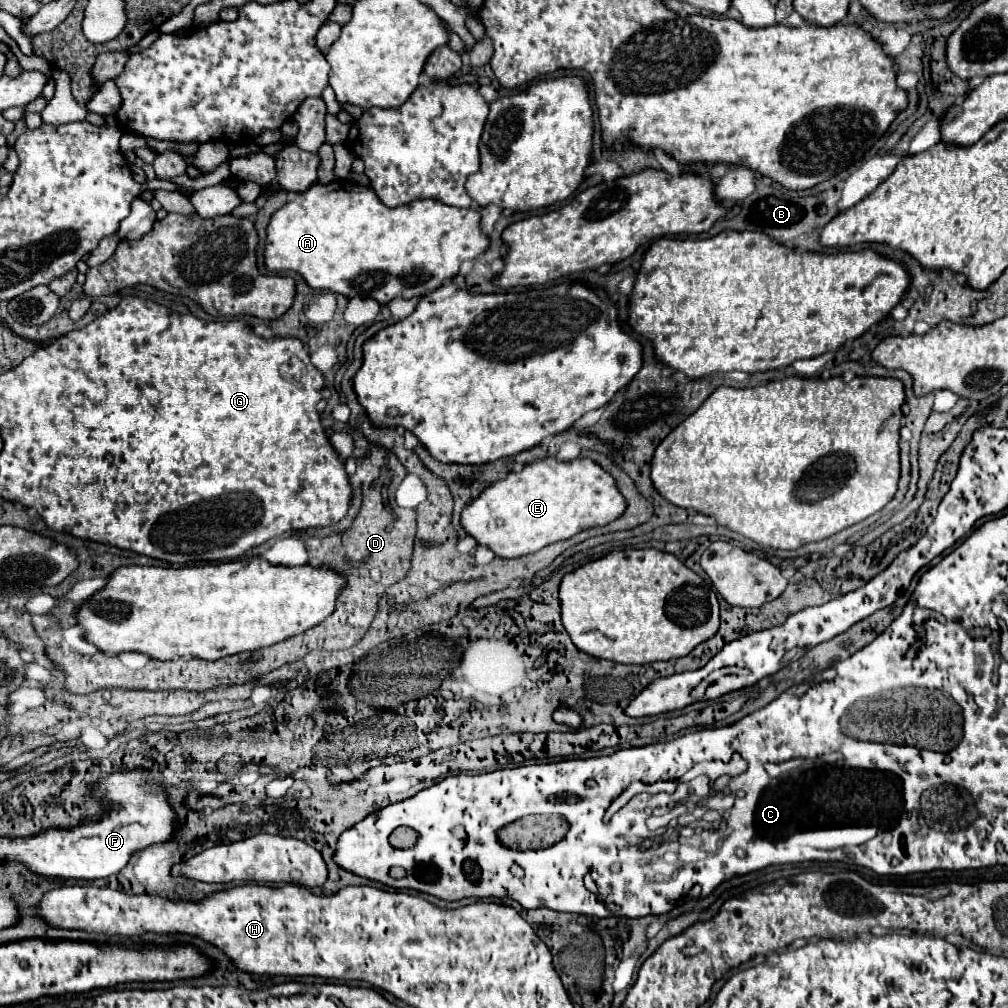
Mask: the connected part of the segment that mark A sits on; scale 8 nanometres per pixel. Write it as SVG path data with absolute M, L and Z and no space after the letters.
M333 180L329 184L313 184L309 190L301 192L301 194L293 194L287 204L283 204L277 212L271 214L269 224L267 224L267 238L265 238L265 250L263 250L263 258L265 258L265 268L271 272L283 272L283 270L293 270L299 272L303 276L303 280L307 282L309 288L313 290L331 290L335 294L343 294L345 298L353 298L353 296L363 296L363 298L375 298L381 304L387 304L389 300L393 300L395 296L403 296L403 298L413 298L413 296L423 296L431 290L435 290L437 286L441 286L445 280L451 280L457 272L463 260L475 260L477 256L481 256L487 246L489 246L489 238L481 232L479 226L479 212L473 208L453 208L453 206L445 206L441 202L435 200L413 200L407 206L397 206L397 208L389 208L385 206L375 194L373 190L369 190L367 186L361 186L357 182L351 180Z

